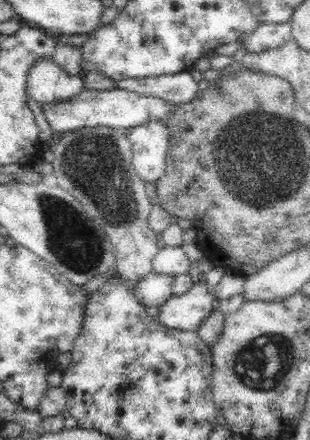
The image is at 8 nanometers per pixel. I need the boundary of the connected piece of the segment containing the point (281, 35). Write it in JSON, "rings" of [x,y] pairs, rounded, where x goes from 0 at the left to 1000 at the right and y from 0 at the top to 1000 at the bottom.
{"rings":[[[935,50],[839,52],[810,80],[781,95],[781,111],[810,120],[835,120],[916,105],[945,89]]]}

